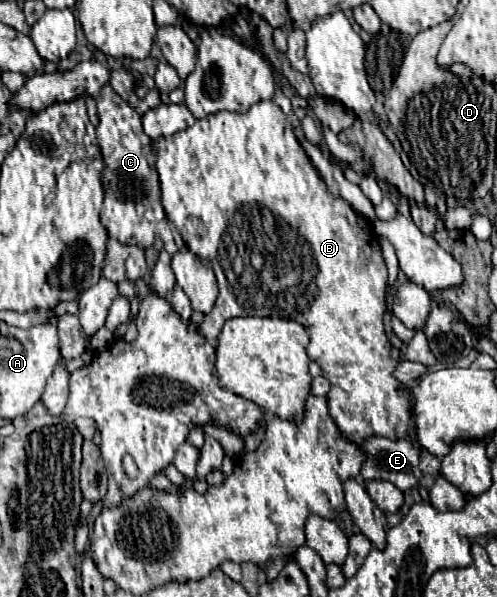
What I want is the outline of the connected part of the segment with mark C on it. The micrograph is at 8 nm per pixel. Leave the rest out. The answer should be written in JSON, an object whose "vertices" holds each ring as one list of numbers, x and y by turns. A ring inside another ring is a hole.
{"vertices":[[111,86,101,90,97,98,97,110,99,124,95,130,103,160,107,164,103,170,105,200,101,208,101,222,111,238,145,250,155,240,155,226,165,220,151,138,143,132,141,116,127,102,123,102,123,98]]}

